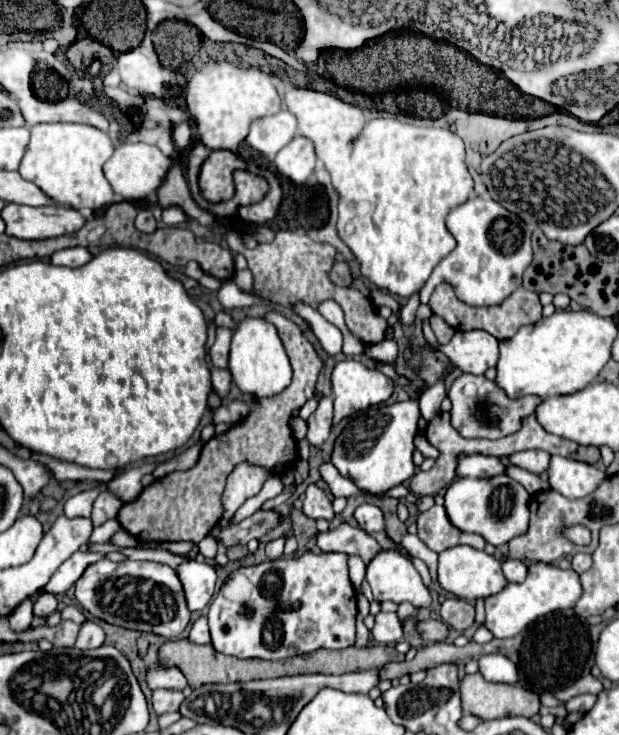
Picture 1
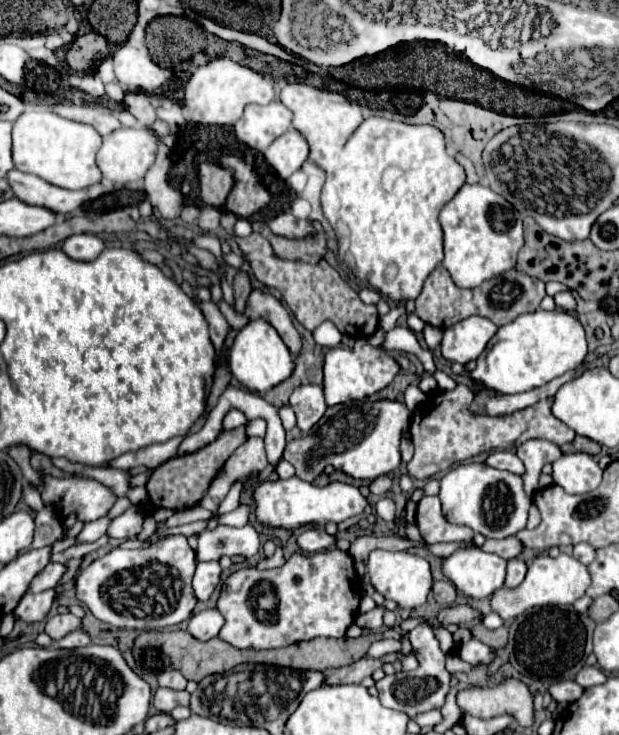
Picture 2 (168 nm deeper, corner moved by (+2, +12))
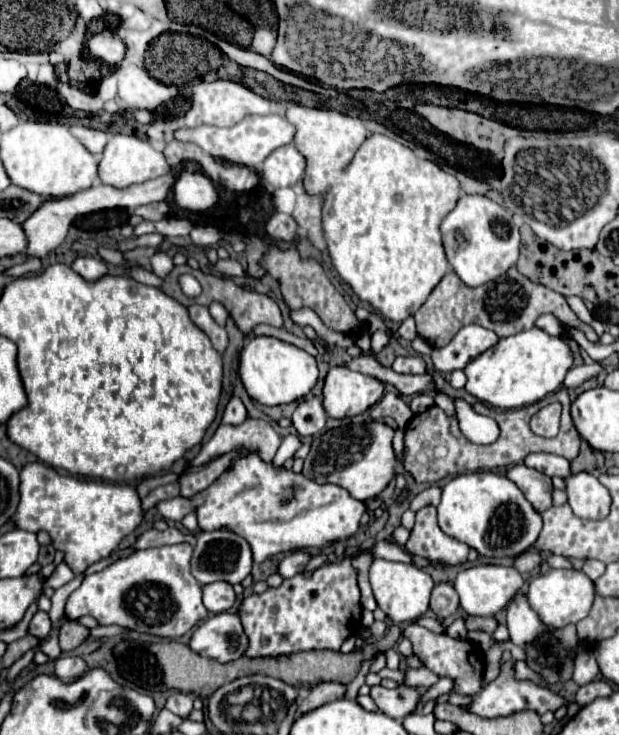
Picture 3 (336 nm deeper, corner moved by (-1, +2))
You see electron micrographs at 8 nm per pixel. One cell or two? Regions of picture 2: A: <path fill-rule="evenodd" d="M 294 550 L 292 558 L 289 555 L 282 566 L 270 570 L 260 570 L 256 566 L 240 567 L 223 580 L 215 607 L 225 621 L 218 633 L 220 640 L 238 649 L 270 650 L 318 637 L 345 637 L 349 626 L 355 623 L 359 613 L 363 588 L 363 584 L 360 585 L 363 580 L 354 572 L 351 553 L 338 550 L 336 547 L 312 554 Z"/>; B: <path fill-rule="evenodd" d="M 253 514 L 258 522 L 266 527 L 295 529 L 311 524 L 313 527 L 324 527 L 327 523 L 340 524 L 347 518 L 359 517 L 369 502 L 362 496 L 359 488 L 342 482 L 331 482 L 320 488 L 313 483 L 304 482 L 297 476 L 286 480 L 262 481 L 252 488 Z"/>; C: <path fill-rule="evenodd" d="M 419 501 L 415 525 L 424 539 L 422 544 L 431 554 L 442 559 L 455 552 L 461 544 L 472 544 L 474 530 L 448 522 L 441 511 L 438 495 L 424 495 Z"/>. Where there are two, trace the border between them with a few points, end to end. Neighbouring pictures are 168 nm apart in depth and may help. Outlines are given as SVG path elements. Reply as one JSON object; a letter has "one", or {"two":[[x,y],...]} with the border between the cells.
{"A":"one","B":"one","C":{"two":[[461,543],[441,542],[426,545]]}}

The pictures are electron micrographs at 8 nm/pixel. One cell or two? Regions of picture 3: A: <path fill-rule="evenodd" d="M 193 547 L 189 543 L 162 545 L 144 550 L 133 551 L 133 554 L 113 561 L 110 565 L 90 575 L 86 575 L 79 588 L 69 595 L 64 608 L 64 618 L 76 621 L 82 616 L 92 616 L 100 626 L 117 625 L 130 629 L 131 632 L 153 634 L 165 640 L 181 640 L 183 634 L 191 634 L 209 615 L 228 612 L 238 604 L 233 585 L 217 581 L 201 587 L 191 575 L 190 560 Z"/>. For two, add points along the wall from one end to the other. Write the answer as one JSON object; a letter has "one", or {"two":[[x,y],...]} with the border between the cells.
{"A":{"two":[[202,587],[201,601],[210,614]]}}

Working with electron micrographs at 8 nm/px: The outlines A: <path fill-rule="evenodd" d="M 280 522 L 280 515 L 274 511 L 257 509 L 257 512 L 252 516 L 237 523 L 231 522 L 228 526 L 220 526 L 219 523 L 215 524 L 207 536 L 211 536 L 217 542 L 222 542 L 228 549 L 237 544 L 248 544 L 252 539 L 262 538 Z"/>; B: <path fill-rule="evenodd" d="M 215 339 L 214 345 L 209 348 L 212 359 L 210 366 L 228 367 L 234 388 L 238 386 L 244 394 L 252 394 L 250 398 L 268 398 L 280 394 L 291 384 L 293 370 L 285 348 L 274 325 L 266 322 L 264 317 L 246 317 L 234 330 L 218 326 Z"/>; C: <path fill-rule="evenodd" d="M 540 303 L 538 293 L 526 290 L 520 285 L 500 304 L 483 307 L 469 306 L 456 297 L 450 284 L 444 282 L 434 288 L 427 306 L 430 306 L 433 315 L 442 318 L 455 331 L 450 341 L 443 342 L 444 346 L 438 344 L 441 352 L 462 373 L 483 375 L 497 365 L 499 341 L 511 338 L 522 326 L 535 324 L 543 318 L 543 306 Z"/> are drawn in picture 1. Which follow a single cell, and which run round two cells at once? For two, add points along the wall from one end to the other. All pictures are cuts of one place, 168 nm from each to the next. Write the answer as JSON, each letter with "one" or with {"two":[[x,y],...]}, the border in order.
{"A":"one","B":{"two":[[233,330],[227,354],[228,366]]},"C":{"two":[[455,331],[476,328],[484,329],[498,341]]}}

